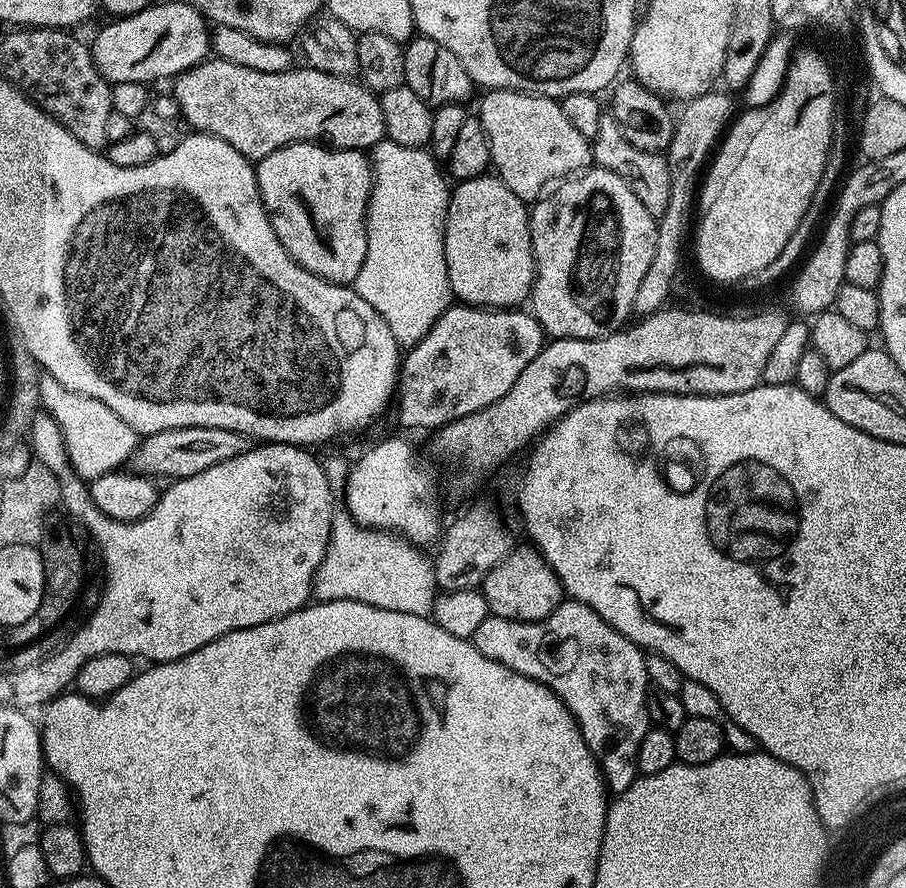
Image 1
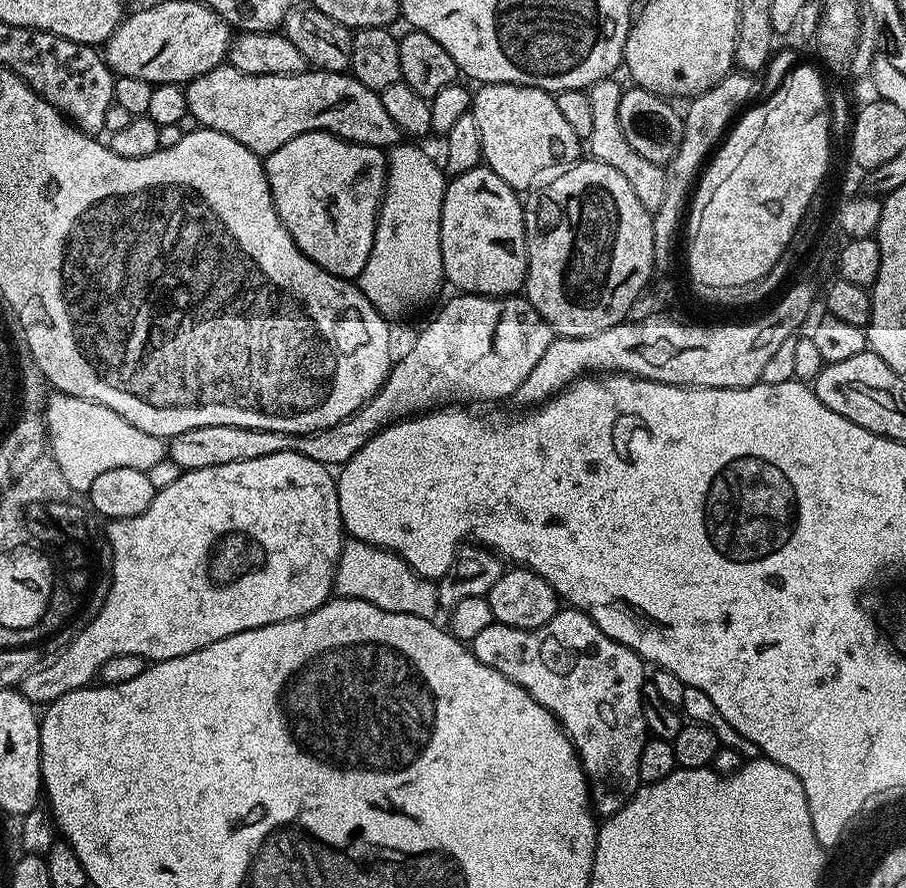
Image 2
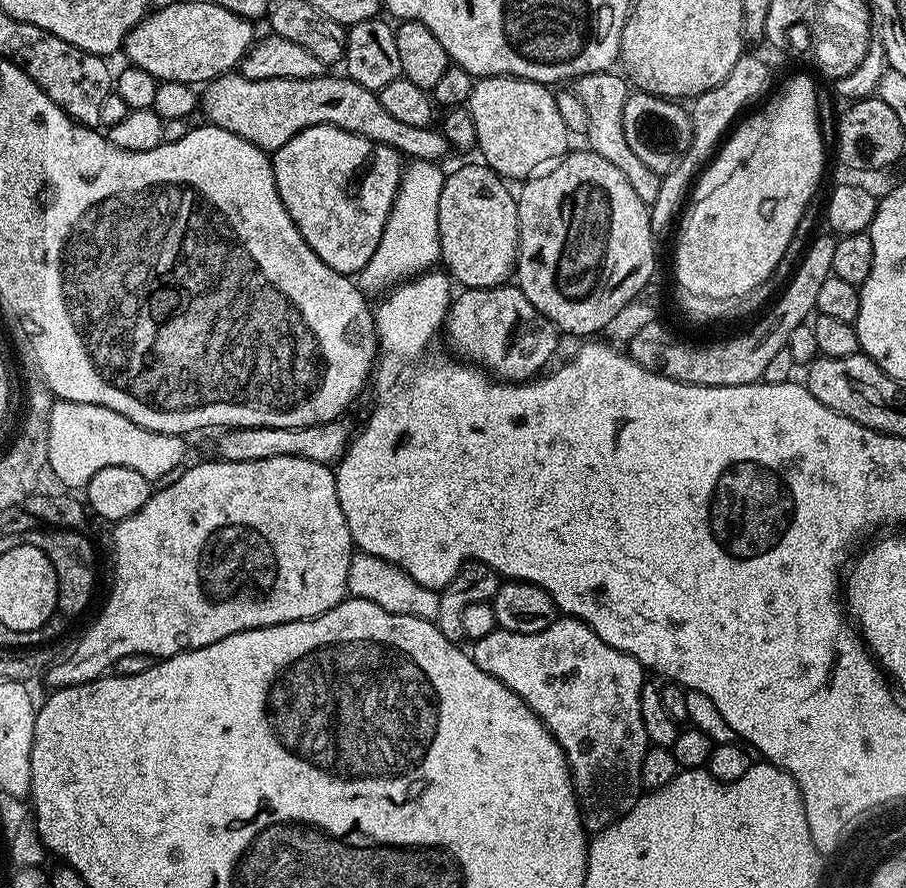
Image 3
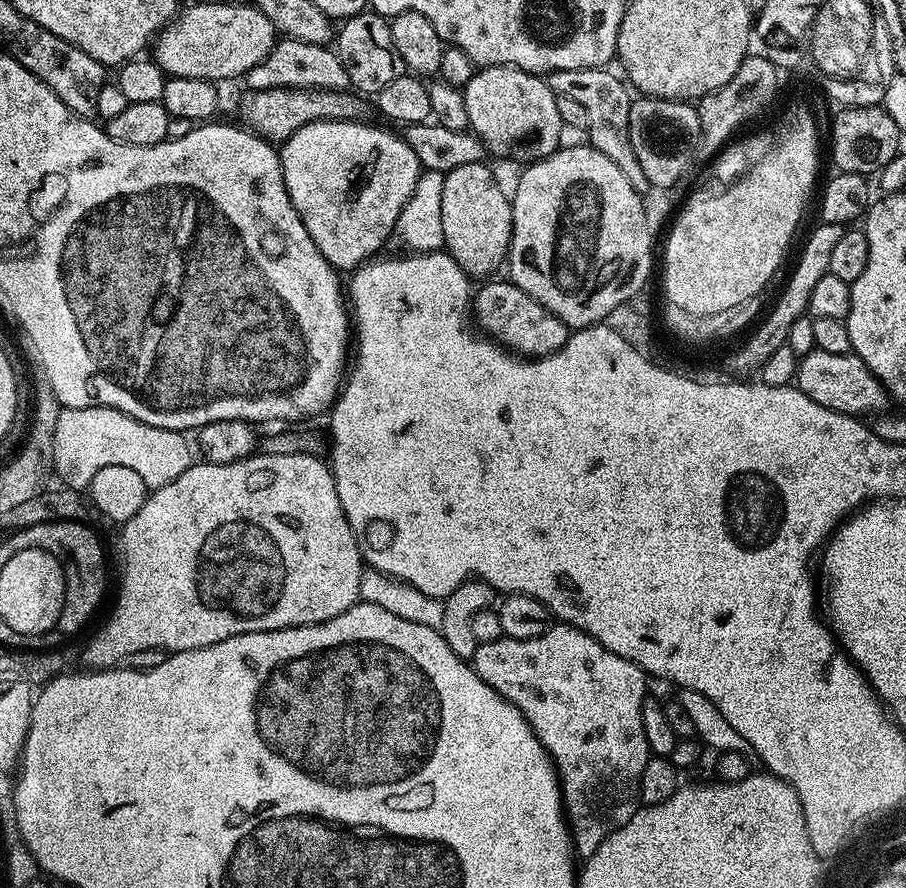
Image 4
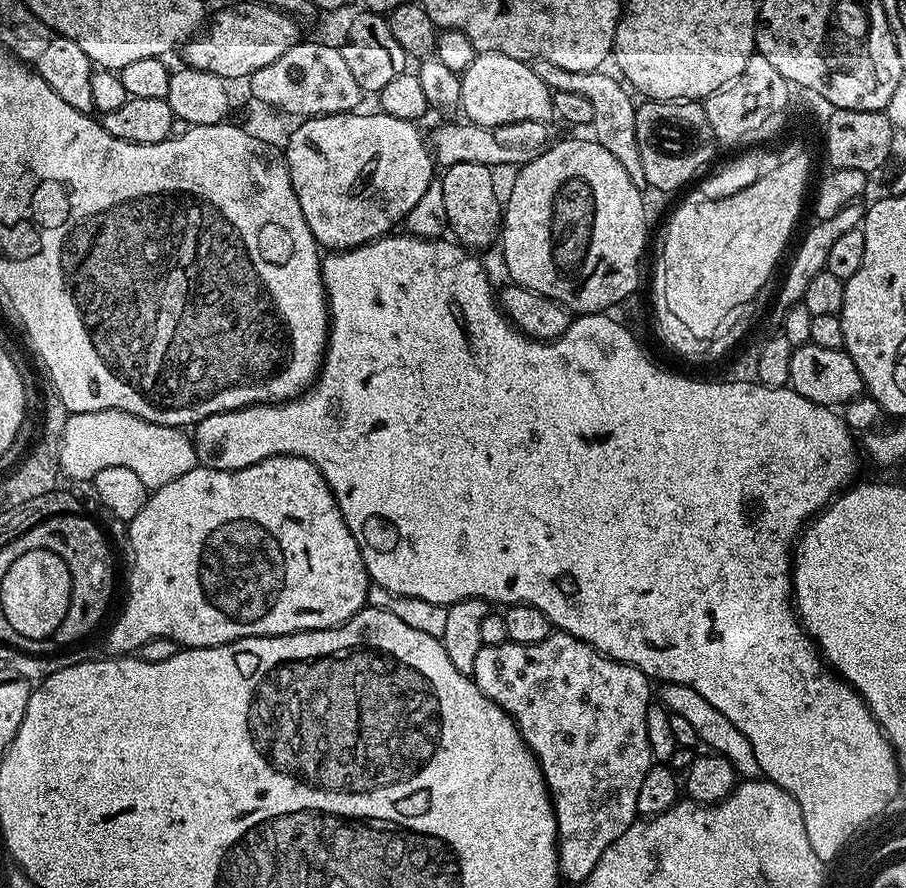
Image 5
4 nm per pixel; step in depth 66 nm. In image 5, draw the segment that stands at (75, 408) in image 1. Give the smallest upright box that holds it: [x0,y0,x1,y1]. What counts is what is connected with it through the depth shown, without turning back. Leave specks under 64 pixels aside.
[60,408,197,490]

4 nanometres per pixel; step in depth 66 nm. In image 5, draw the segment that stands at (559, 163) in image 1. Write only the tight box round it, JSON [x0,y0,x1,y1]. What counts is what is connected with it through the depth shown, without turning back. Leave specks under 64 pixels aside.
[460,52,553,128]

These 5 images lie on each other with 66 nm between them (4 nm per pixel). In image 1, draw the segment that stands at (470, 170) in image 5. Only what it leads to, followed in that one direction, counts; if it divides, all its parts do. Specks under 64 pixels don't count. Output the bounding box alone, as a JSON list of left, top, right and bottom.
[444,174,536,308]

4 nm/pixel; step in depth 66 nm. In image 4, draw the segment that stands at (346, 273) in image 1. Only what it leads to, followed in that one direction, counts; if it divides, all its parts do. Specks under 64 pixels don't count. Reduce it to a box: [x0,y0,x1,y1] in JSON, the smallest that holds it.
[278,119,422,270]

